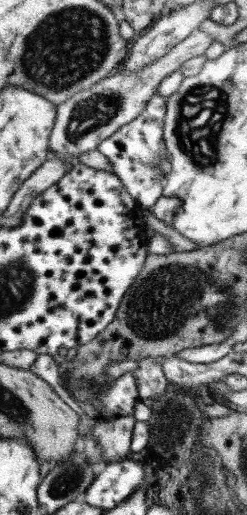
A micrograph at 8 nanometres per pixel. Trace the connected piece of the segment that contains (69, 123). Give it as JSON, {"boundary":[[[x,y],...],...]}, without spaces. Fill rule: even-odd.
{"boundary":[[[200,28],[187,35],[182,41],[172,46],[168,53],[158,57],[158,60],[144,65],[140,71],[110,73],[101,81],[72,95],[68,100],[56,106],[54,125],[48,136],[48,145],[57,153],[57,160],[65,164],[74,163],[73,159],[85,151],[92,151],[99,141],[106,139],[112,133],[118,132],[120,127],[134,120],[146,102],[156,94],[159,82],[172,72],[179,69],[184,61],[200,54],[204,54],[214,38]]]}

